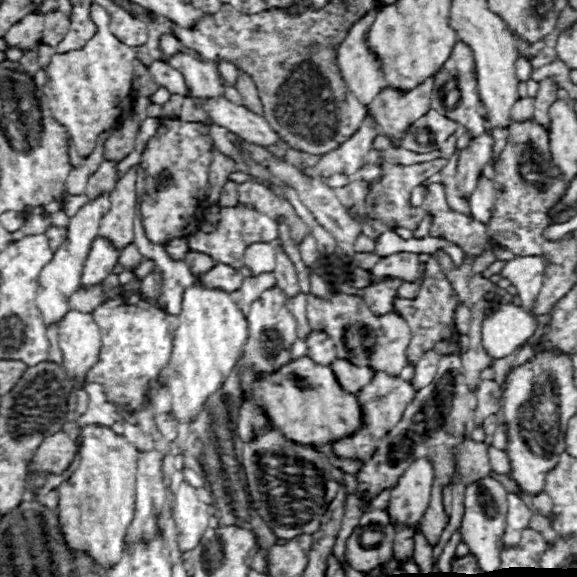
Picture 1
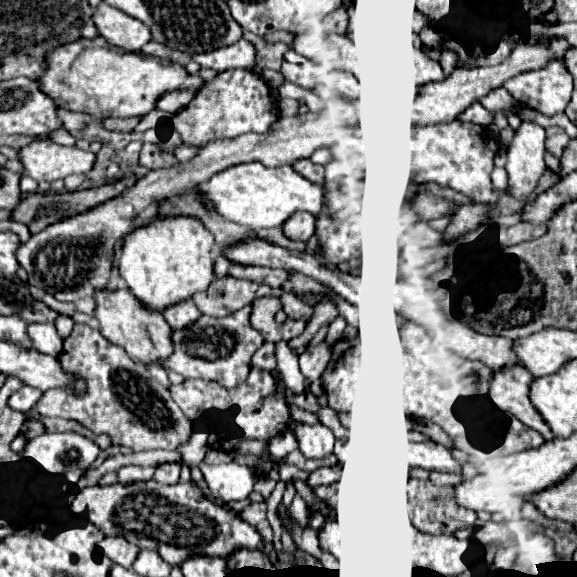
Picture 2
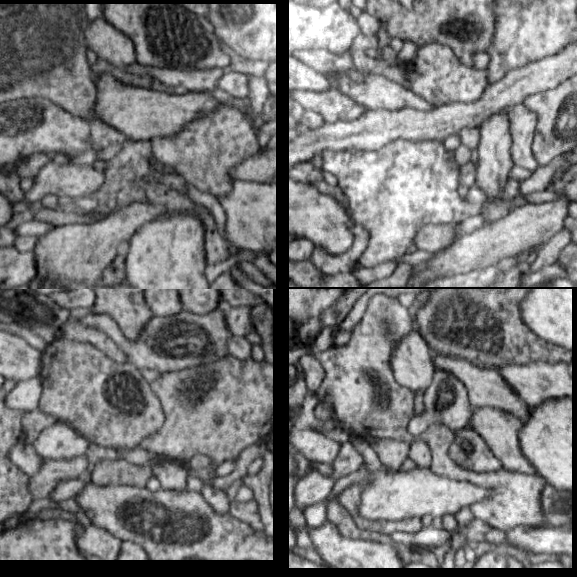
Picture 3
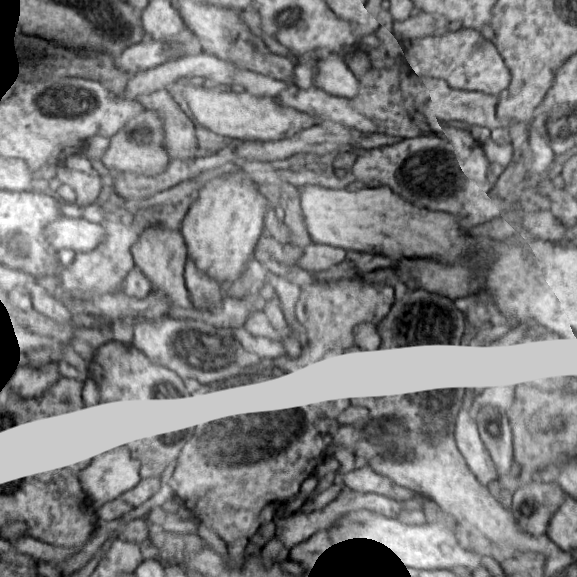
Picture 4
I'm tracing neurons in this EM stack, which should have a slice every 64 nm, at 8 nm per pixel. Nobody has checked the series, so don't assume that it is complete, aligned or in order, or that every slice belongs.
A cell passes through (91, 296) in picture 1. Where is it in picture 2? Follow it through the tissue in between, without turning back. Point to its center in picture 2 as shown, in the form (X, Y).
(271, 56)

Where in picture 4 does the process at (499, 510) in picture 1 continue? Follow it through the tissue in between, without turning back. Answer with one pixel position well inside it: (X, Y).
(112, 473)

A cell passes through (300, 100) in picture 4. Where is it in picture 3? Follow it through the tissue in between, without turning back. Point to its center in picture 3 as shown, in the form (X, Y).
(335, 107)

